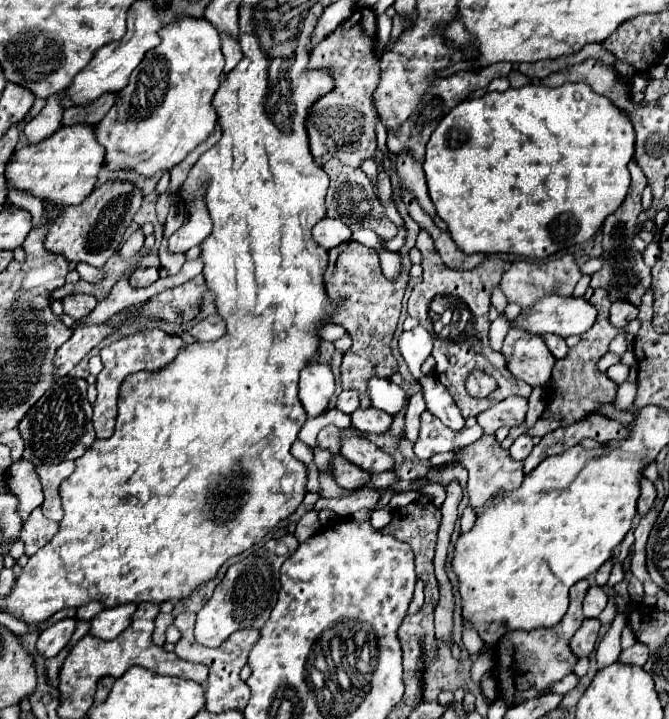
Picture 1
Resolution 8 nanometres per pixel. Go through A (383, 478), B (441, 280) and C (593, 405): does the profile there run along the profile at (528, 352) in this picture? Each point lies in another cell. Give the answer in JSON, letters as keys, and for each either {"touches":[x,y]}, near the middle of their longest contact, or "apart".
{"A":"apart","B":{"touches":[512,373]},"C":{"touches":[552,368]}}

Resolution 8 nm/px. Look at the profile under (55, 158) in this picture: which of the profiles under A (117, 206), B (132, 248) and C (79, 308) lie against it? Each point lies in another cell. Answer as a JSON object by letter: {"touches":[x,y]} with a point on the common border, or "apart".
{"A":{"touches":[79,203]},"B":"apart","C":"apart"}

